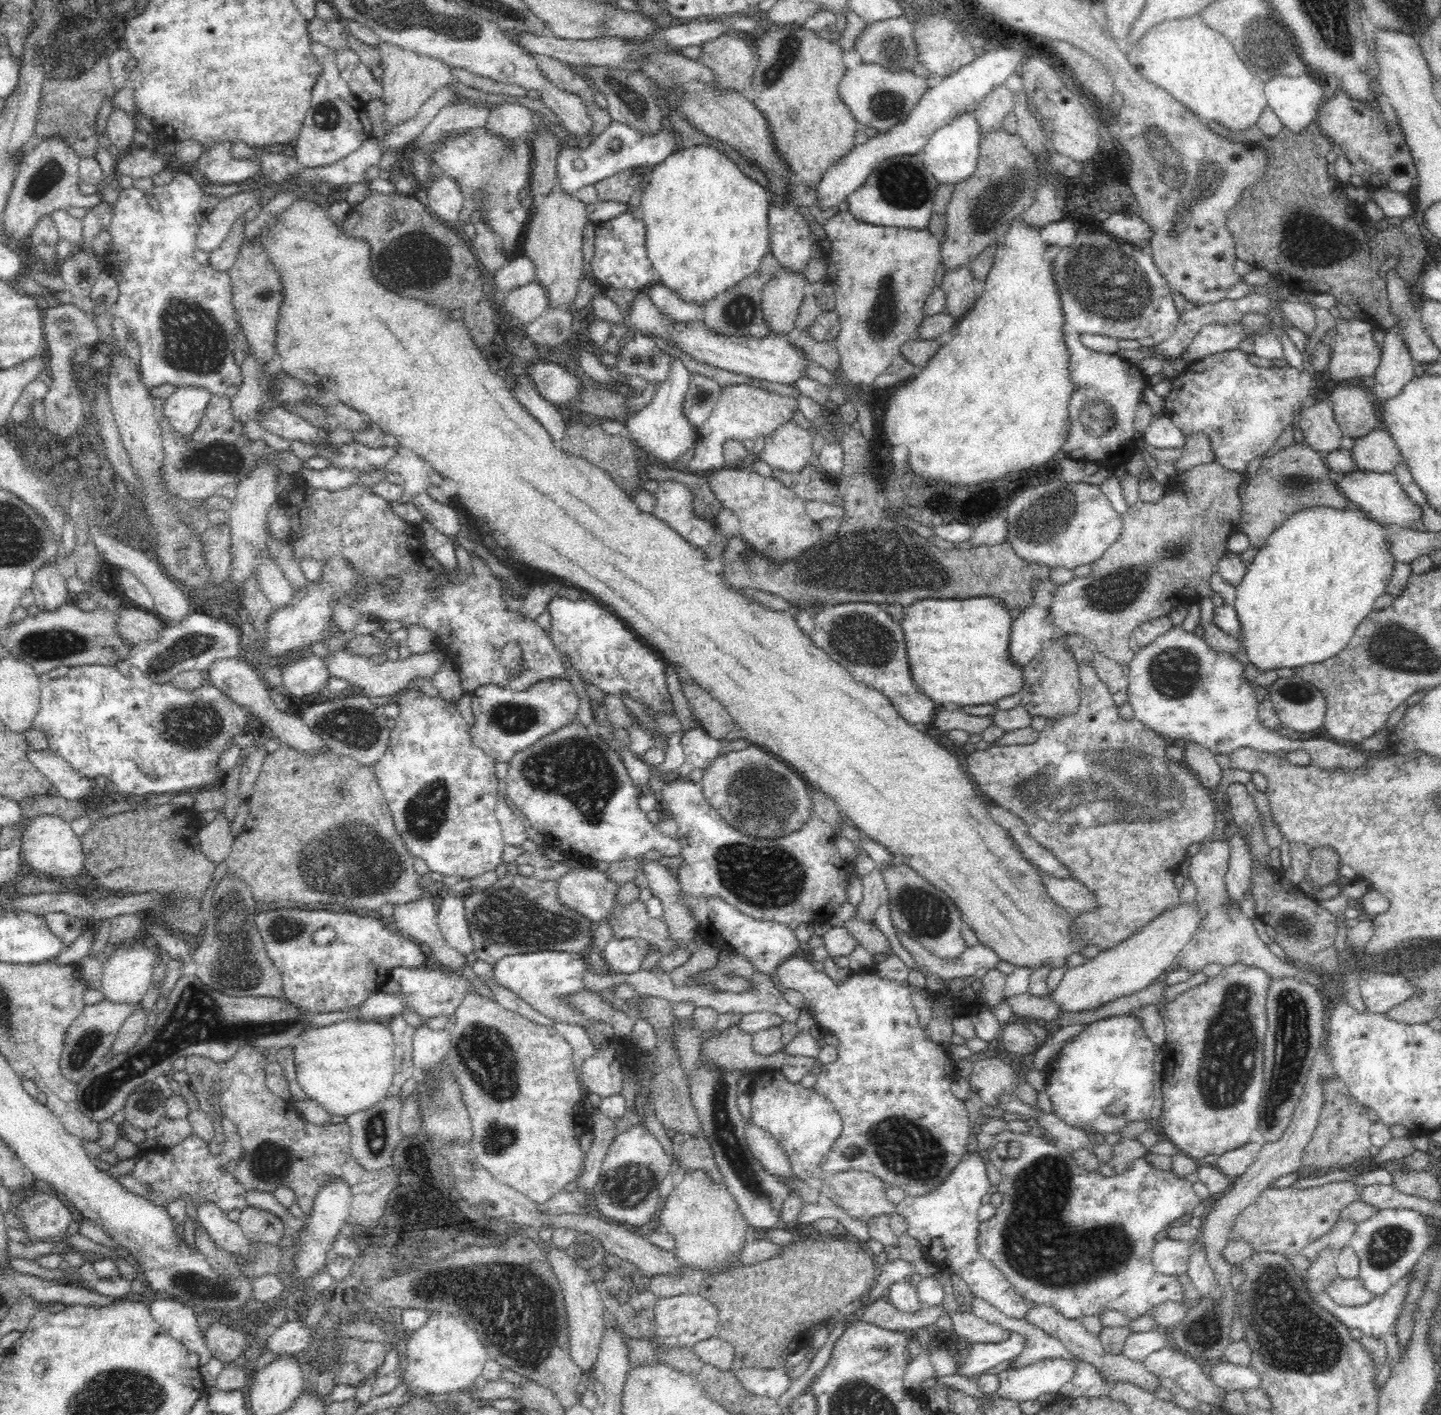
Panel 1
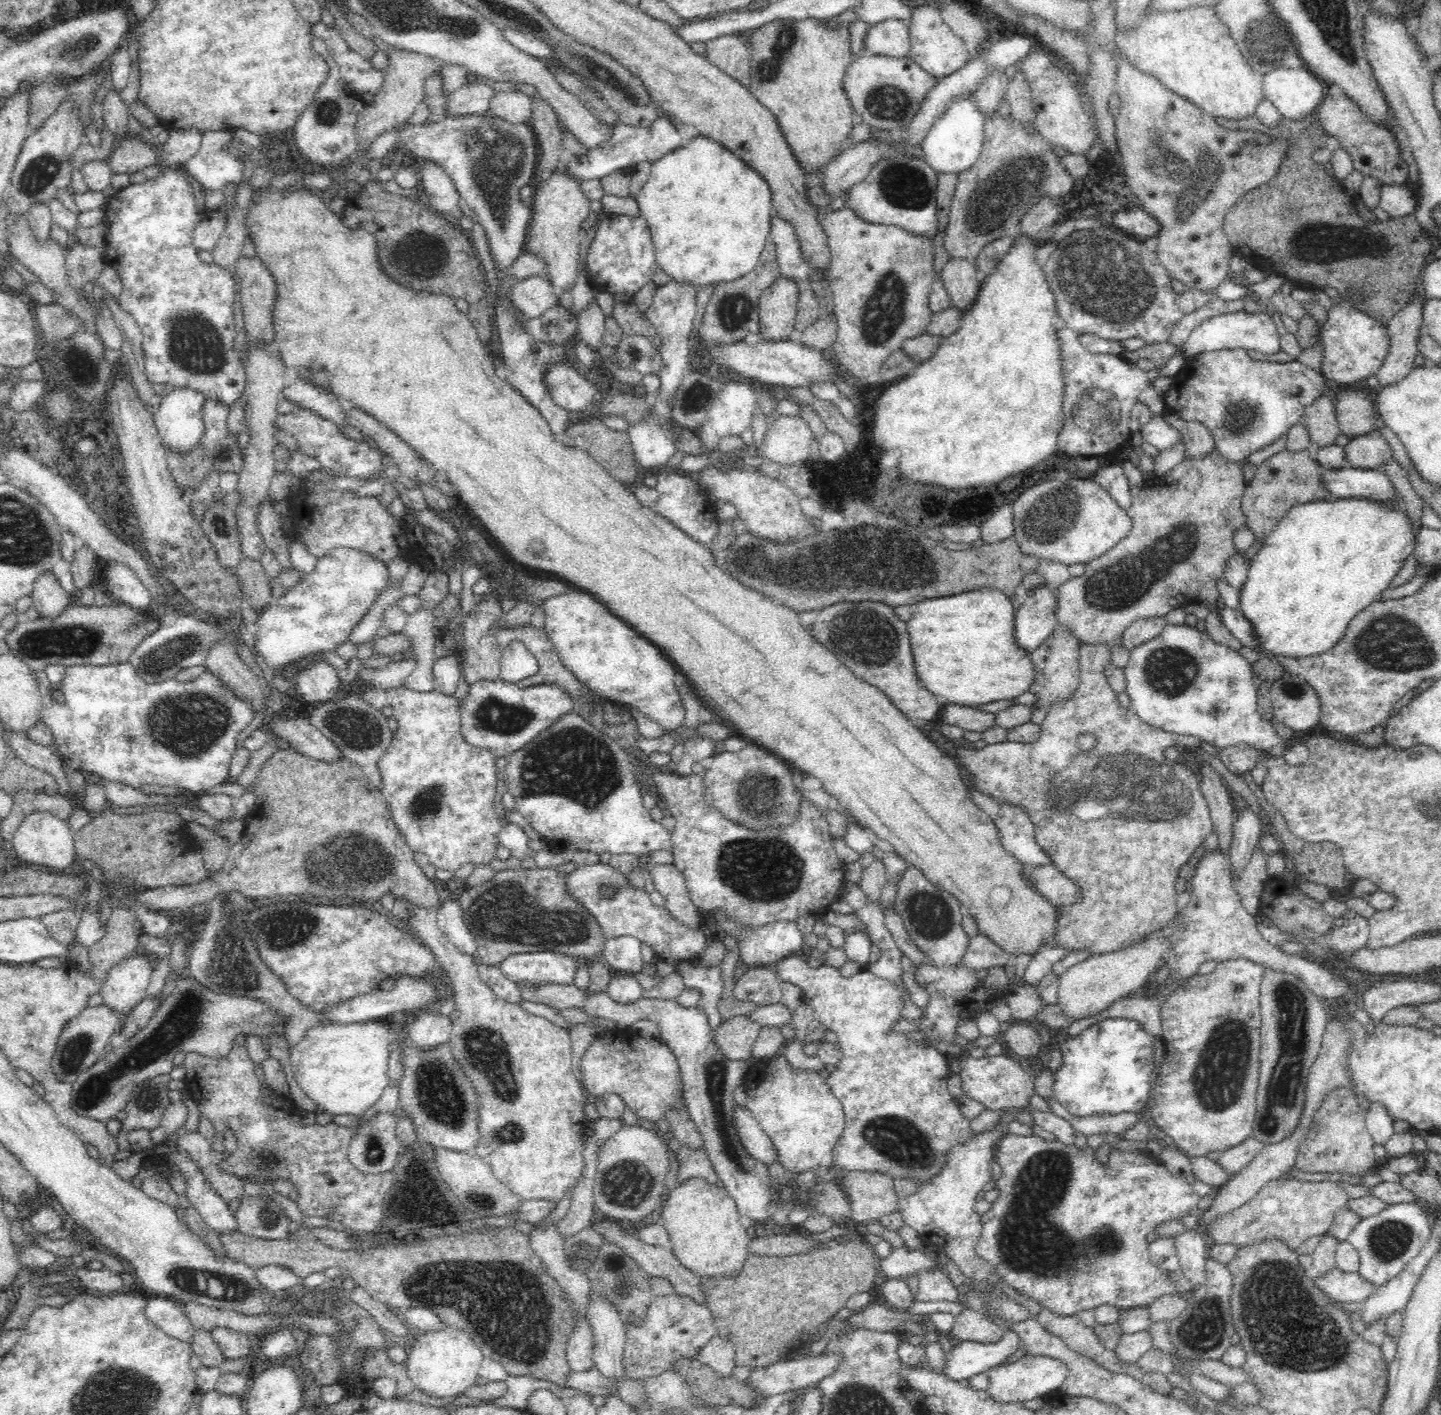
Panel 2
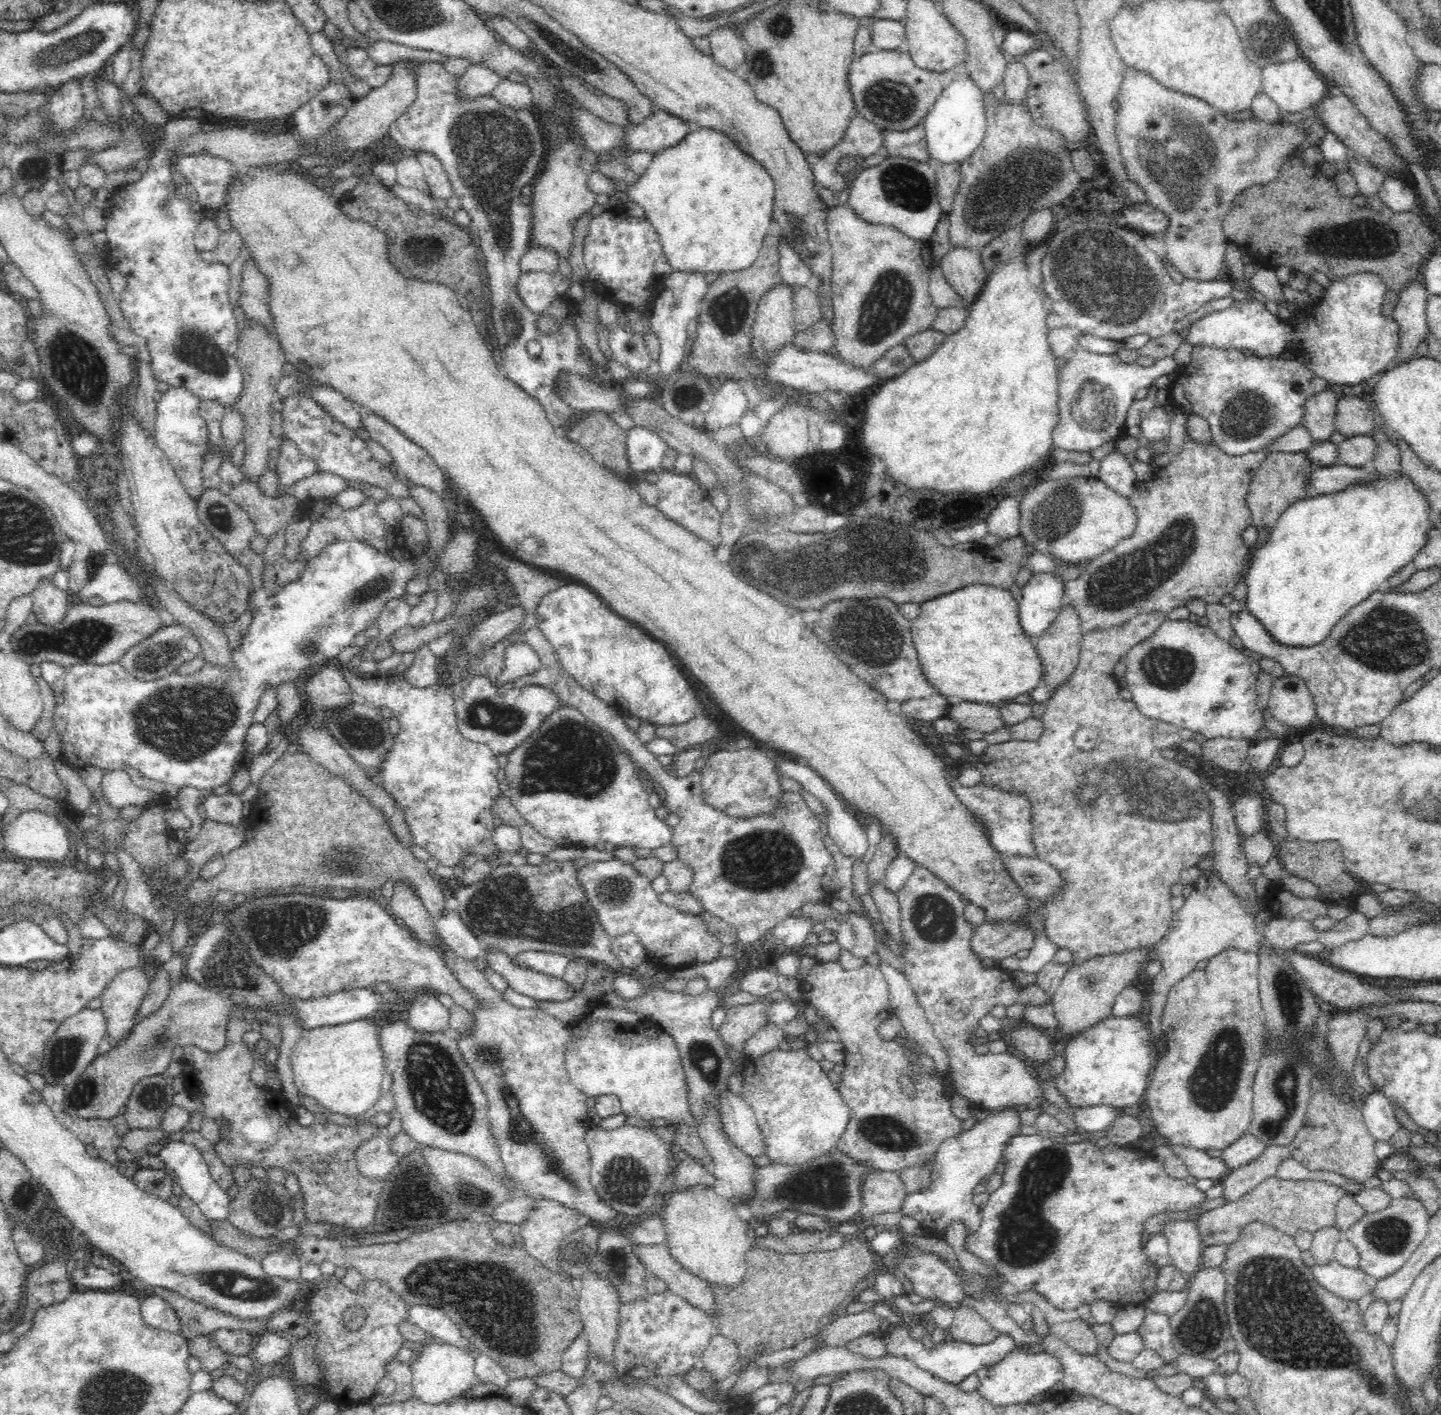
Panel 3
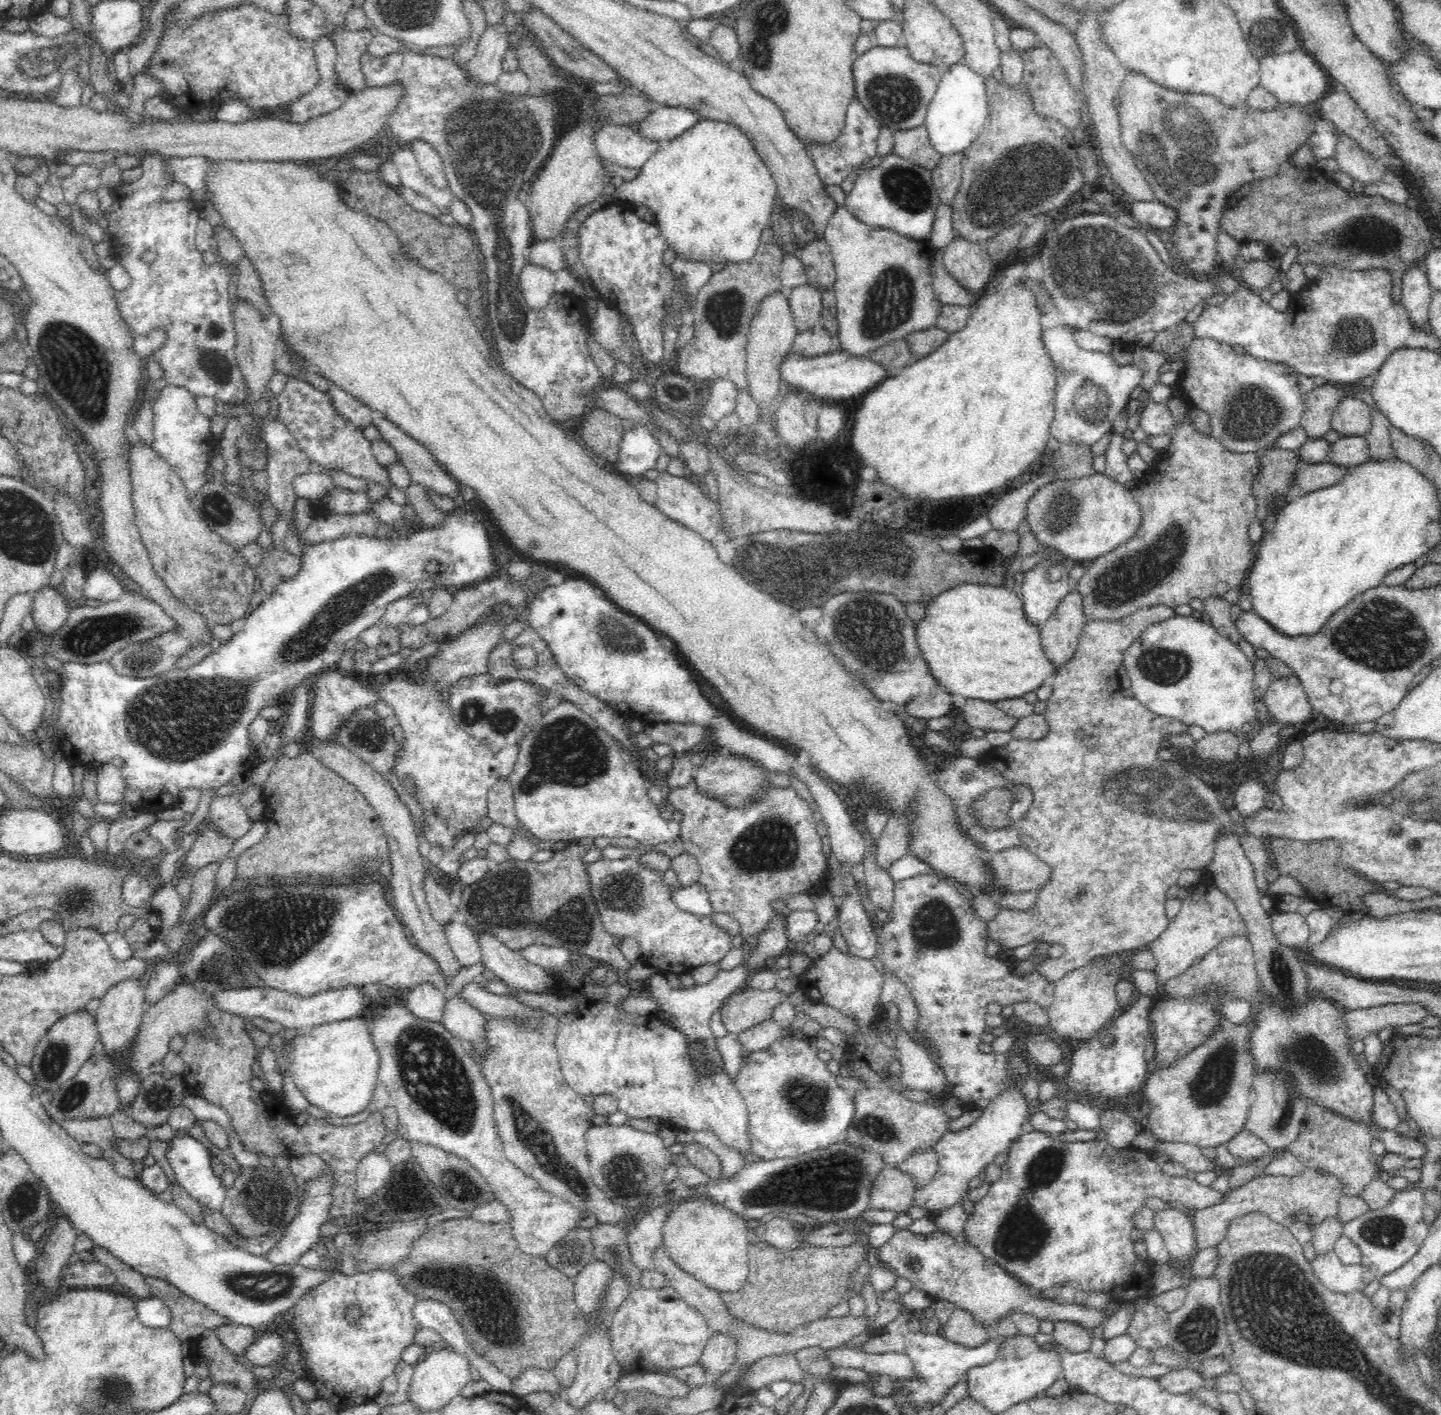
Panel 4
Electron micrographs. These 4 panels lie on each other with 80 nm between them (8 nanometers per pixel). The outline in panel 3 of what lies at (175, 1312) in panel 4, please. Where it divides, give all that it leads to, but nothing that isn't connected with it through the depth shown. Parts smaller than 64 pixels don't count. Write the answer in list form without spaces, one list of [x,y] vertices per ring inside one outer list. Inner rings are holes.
[[[154,1286],[151,1287],[150,1290],[150,1294],[162,1297],[166,1300],[166,1302],[168,1302],[168,1304],[170,1304],[170,1307],[174,1308],[176,1315],[178,1315],[178,1319],[180,1319],[180,1323],[182,1323],[182,1333],[180,1336],[182,1336],[186,1341],[190,1341],[192,1338],[196,1338],[196,1336],[212,1335],[215,1331],[221,1329],[232,1331],[244,1330],[248,1331],[248,1333],[252,1335],[260,1336],[267,1331],[278,1330],[278,1328],[274,1326],[276,1322],[278,1322],[278,1324],[282,1324],[284,1328],[286,1328],[286,1326],[292,1326],[292,1307],[280,1310],[280,1314],[278,1312],[275,1315],[270,1315],[267,1319],[242,1320],[236,1316],[224,1314],[216,1309],[208,1308],[206,1305],[200,1304],[199,1302],[188,1300],[187,1298],[176,1294],[176,1292],[170,1292],[165,1288],[158,1288],[157,1286]]]

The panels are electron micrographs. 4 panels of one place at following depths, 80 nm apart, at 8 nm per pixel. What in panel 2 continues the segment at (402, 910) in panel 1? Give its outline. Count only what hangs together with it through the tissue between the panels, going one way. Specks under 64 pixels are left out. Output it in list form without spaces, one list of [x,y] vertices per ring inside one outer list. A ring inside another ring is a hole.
[[[414,905],[409,921],[397,921],[410,935],[432,949],[436,960],[443,966],[453,986],[451,997],[455,1000],[458,1018],[453,1021],[449,1047],[456,1062],[472,1082],[478,1100],[478,1130],[480,1146],[478,1156],[492,1166],[494,1176],[526,1201],[560,1202],[567,1190],[574,1190],[584,1170],[582,1136],[588,1128],[584,1118],[585,1100],[580,1083],[571,1073],[572,1045],[568,1031],[561,1029],[545,1017],[536,1016],[518,1005],[497,998],[490,987],[480,979],[472,955],[462,954],[438,928],[437,910]]]

